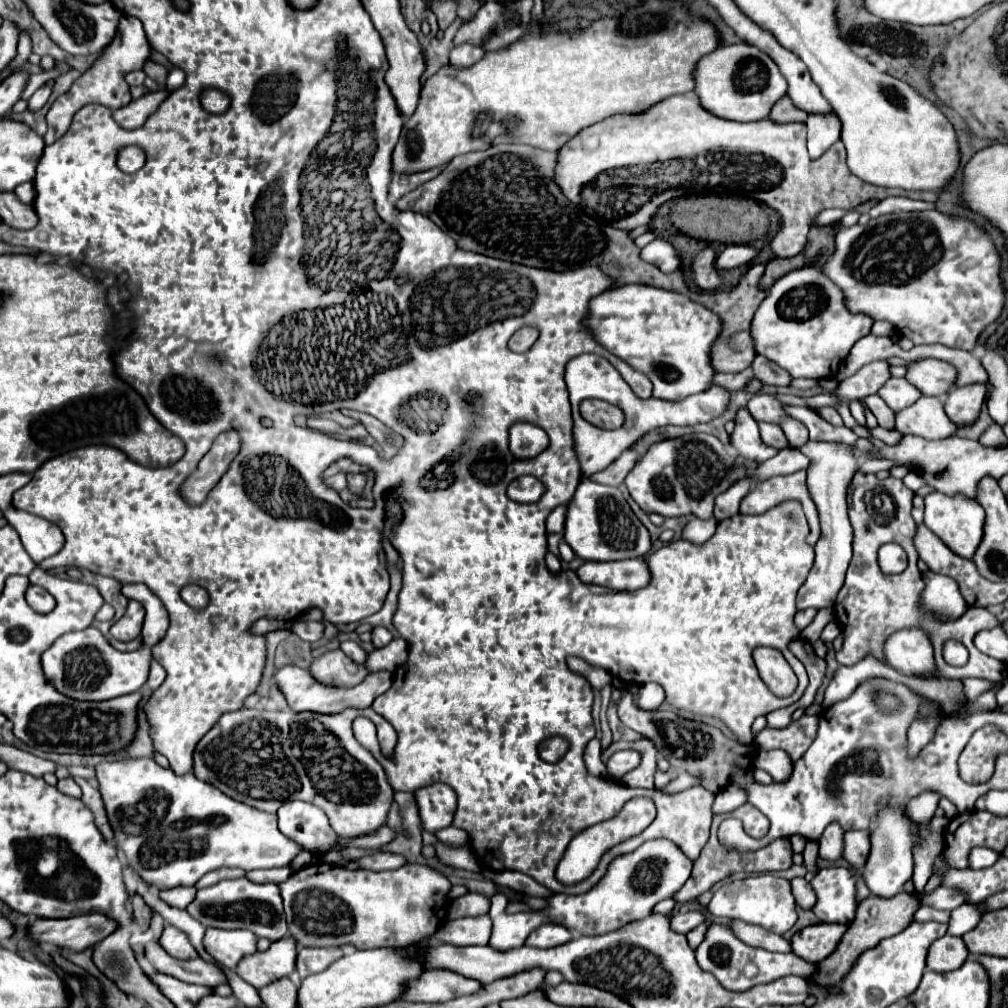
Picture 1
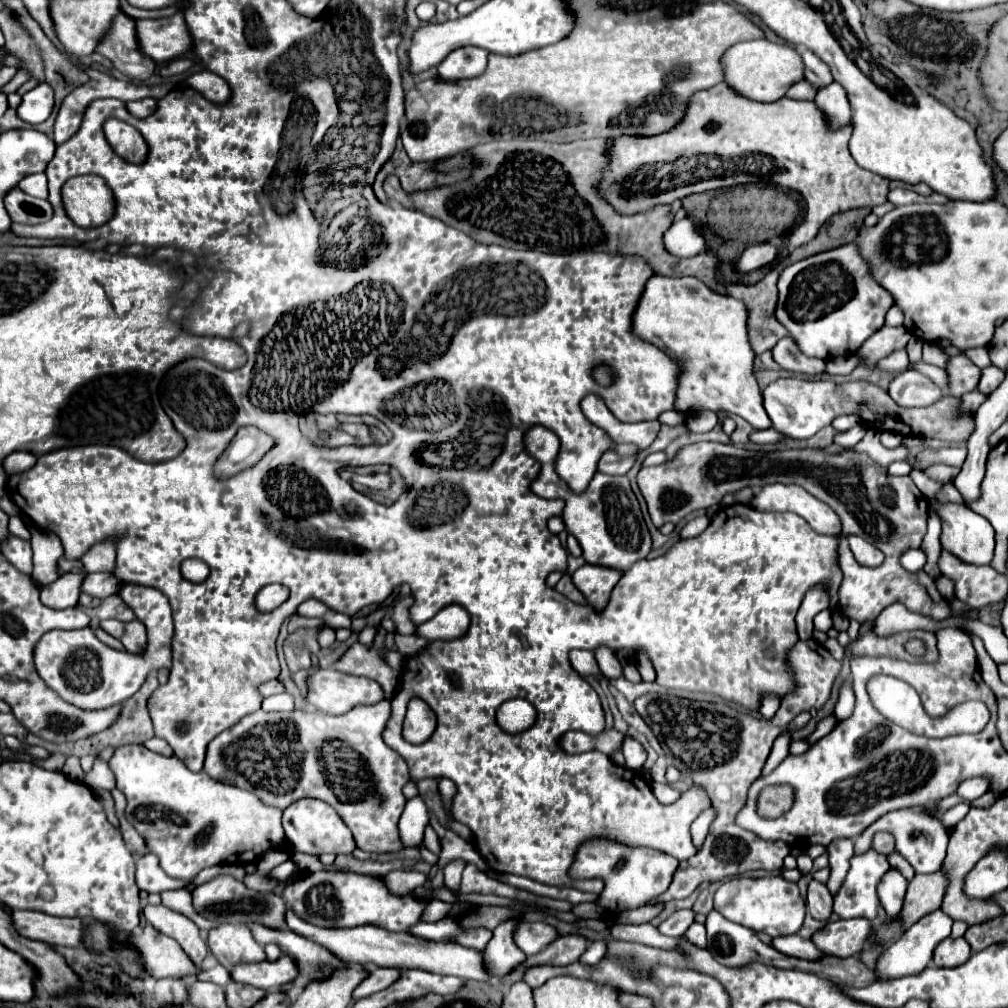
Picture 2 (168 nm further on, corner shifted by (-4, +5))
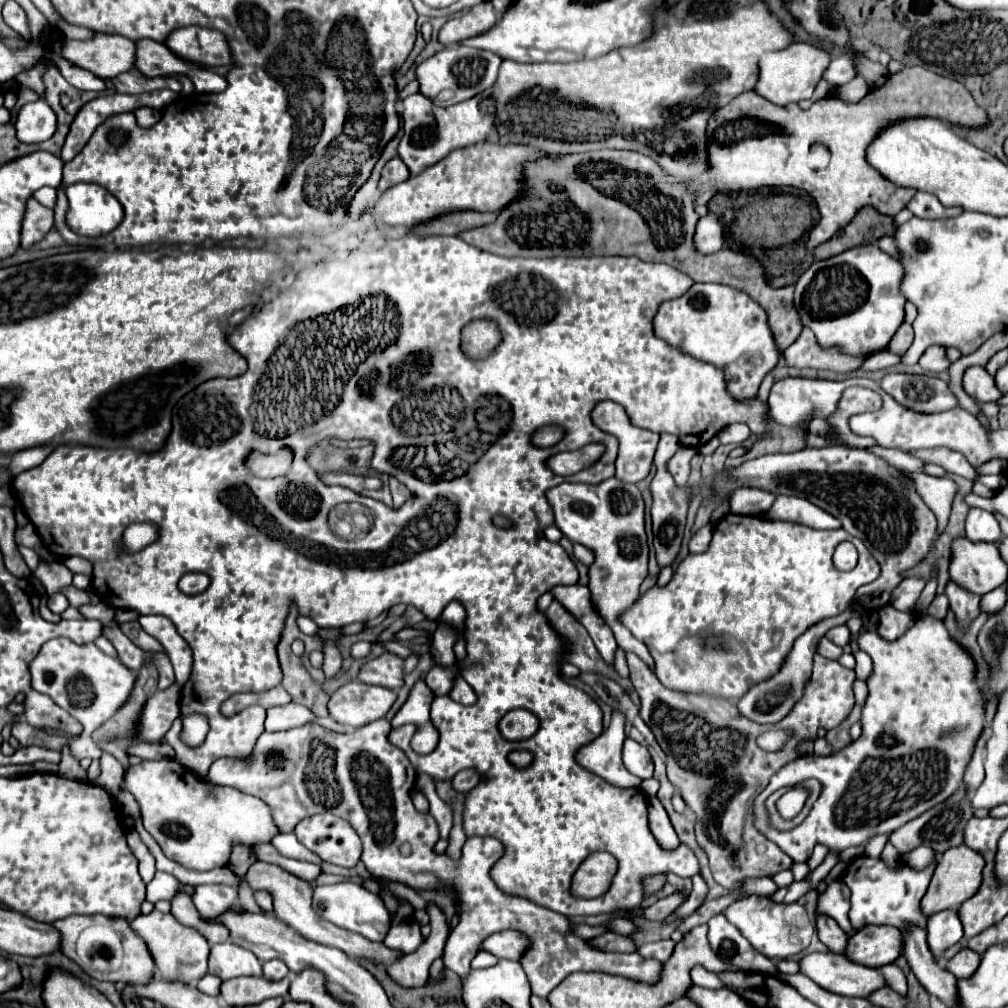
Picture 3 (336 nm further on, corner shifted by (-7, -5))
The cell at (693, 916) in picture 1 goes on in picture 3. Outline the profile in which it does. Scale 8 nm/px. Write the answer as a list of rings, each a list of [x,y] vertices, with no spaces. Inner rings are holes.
[[[663,939],[663,941],[655,941],[655,943],[647,943],[643,947],[639,947],[637,951],[643,955],[643,957],[653,957],[653,959],[659,959],[659,961],[667,961],[671,957],[675,949],[675,941],[673,939]]]

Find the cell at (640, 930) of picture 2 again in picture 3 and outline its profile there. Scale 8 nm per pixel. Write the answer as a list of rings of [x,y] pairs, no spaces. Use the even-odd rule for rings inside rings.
[[[695,965],[691,969],[691,981],[695,985],[701,985],[701,987],[707,987],[707,989],[719,989],[723,987],[723,983],[719,983],[719,977],[715,973],[709,973],[705,967],[701,965]]]

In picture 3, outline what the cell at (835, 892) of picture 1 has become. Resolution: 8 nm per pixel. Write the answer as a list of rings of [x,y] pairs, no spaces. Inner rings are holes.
[[[865,855],[853,859],[843,873],[843,881],[851,889],[849,919],[853,929],[857,931],[859,927],[865,925],[893,925],[897,929],[903,929],[907,925],[925,927],[927,917],[921,913],[919,901],[925,895],[925,889],[930,883],[936,866],[937,863],[921,871],[911,871],[911,867],[903,865],[901,869],[893,871],[887,869],[881,859],[871,859]]]

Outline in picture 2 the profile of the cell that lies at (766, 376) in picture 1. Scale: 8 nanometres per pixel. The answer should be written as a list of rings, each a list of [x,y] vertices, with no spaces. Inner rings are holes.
[[[790,337],[780,339],[778,345],[772,349],[772,353],[774,353],[774,361],[786,371],[804,373],[804,375],[818,375],[818,373],[824,373],[824,369],[826,369],[824,361],[804,357],[804,353],[800,353],[796,341],[792,341]]]

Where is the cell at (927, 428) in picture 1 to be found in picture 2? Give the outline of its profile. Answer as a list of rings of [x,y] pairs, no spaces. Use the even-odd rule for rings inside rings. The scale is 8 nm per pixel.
[[[972,391],[972,393],[966,393],[964,397],[962,397],[962,409],[964,411],[968,411],[968,413],[976,413],[976,409],[984,403],[988,399],[988,395],[984,395],[984,393],[980,393],[980,391]]]

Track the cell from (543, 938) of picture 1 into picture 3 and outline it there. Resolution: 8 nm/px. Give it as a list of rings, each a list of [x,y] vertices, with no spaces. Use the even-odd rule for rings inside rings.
[[[499,931],[495,935],[489,935],[483,941],[481,949],[491,951],[499,959],[519,961],[523,957],[523,953],[527,951],[527,947],[531,947],[531,941],[527,939],[527,935],[523,935],[519,931]]]

